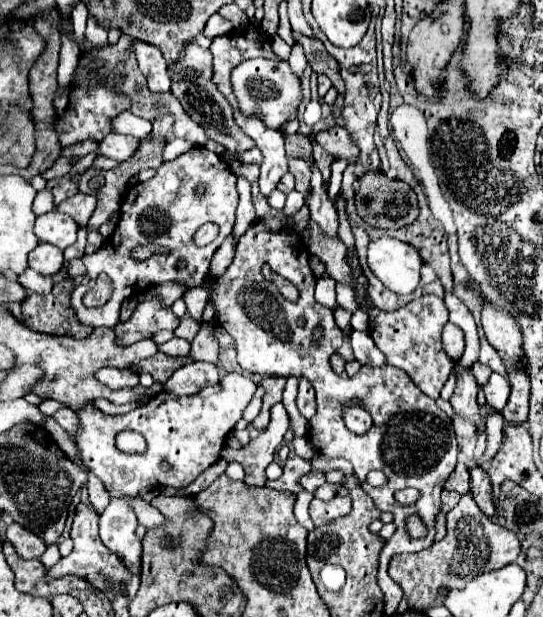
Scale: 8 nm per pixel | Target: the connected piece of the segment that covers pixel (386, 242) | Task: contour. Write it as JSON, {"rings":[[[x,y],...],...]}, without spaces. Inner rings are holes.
{"rings":[[[383,236],[367,246],[367,264],[371,272],[395,294],[411,294],[419,284],[421,256],[409,244]]]}

